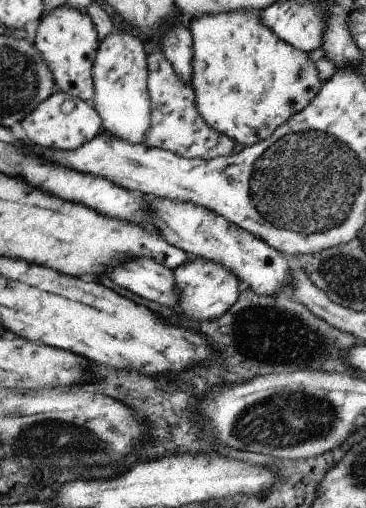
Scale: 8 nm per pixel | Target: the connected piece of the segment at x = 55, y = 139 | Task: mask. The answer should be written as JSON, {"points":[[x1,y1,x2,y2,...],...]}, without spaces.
{"points":[[62,91,51,94,50,98,47,98,38,109,33,110,21,122,31,143,49,150,61,150,61,152,77,150,85,145,87,140,91,142,103,132,102,125,101,116,94,110,90,102,74,98]]}

